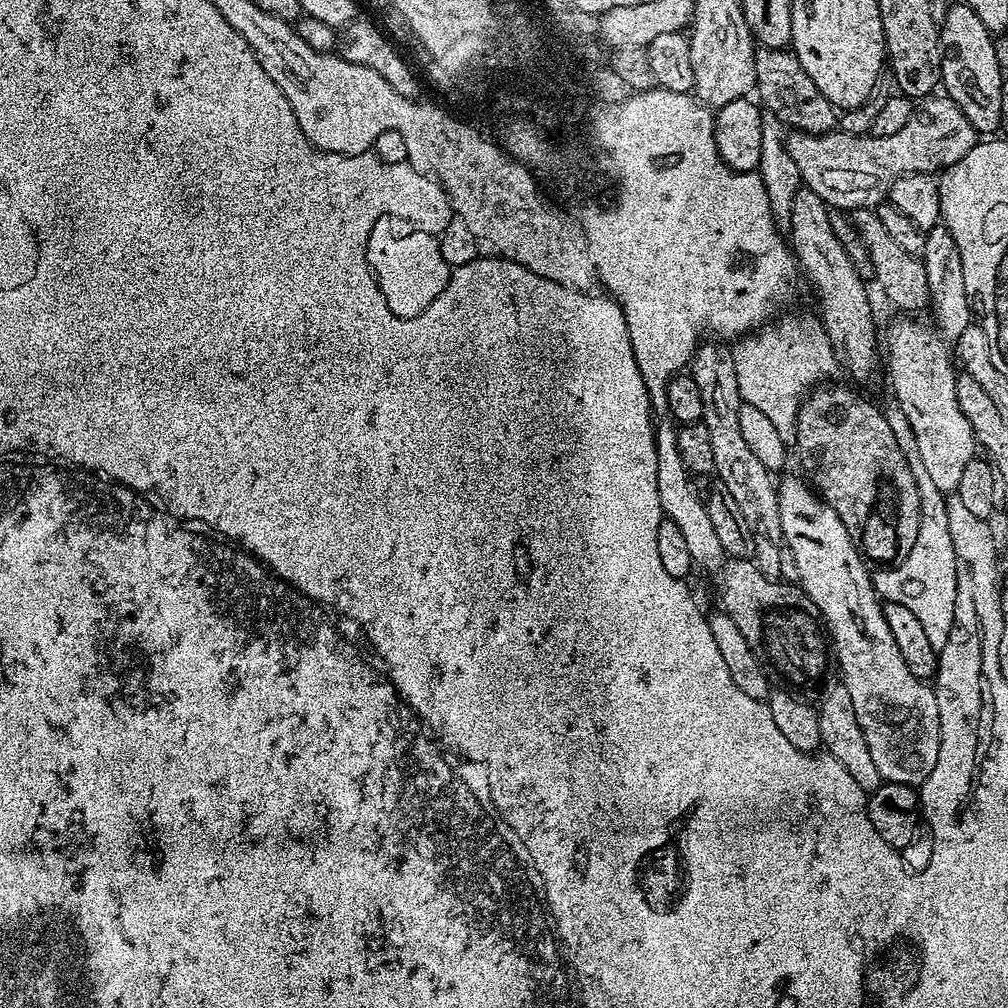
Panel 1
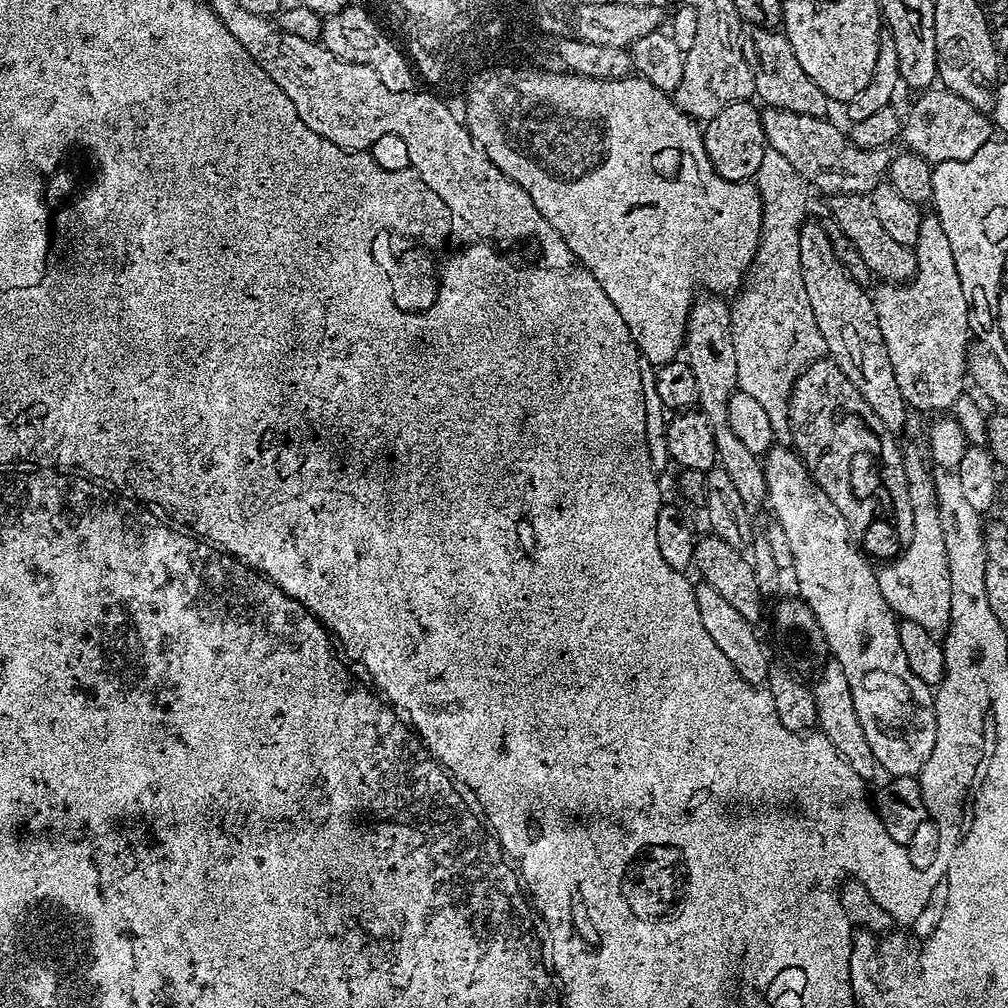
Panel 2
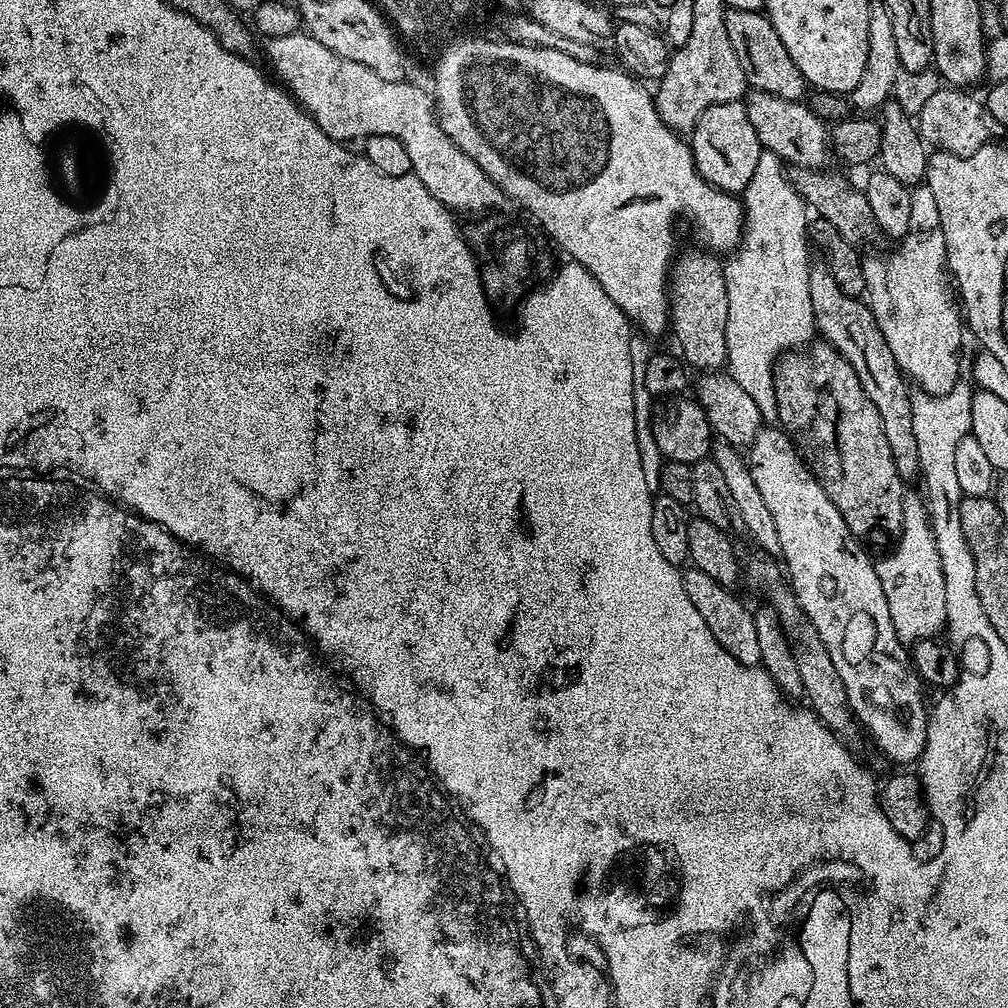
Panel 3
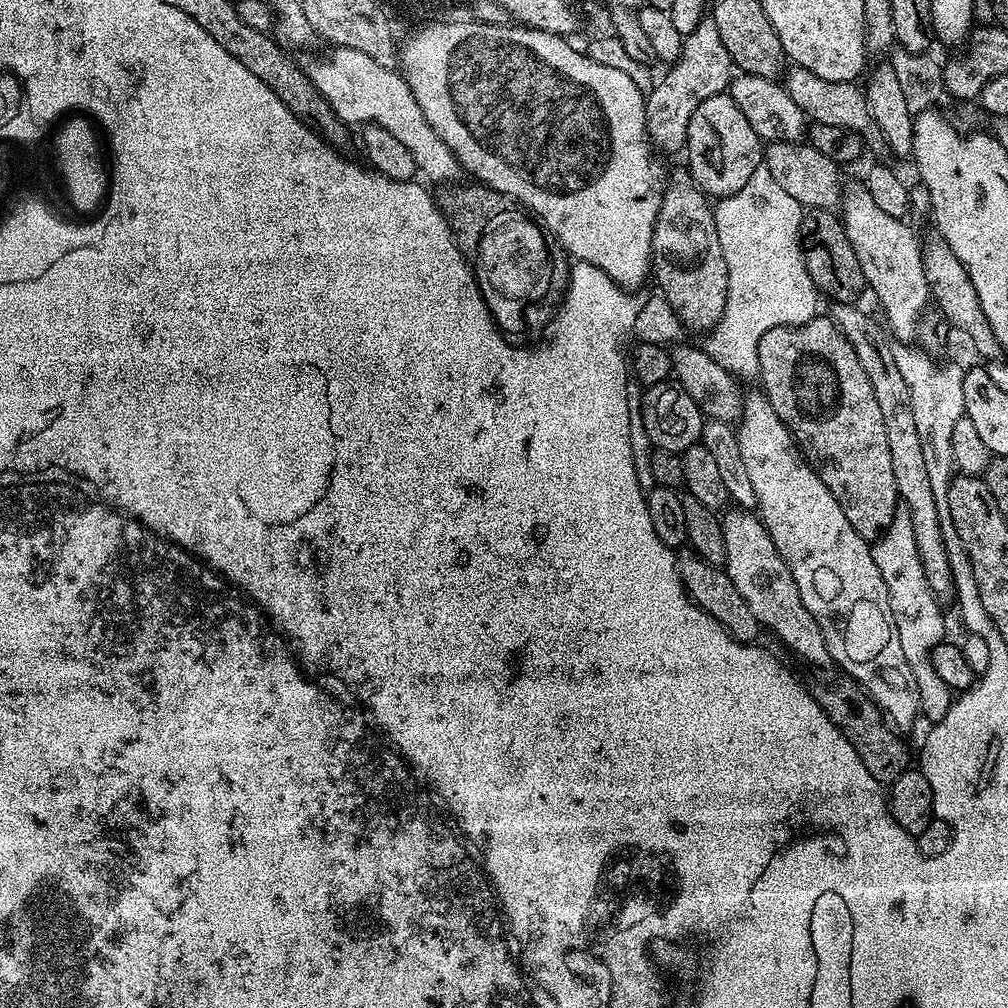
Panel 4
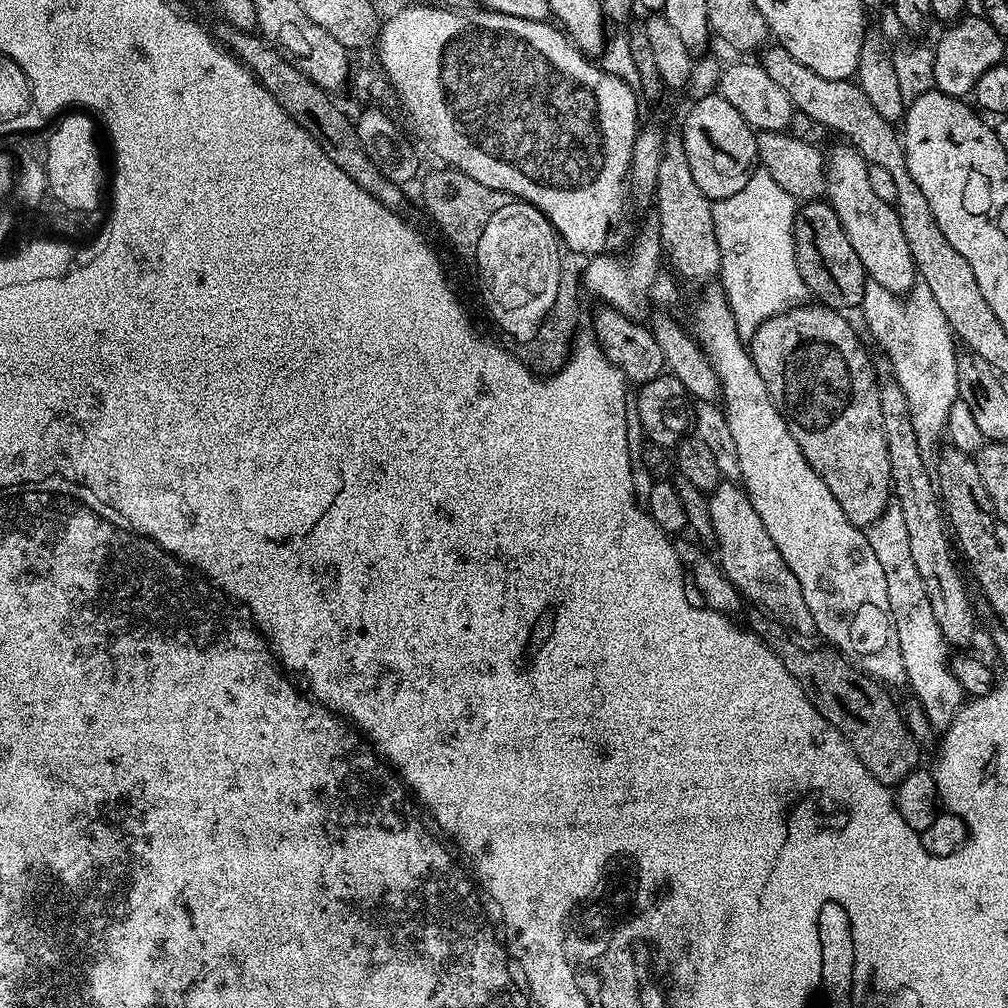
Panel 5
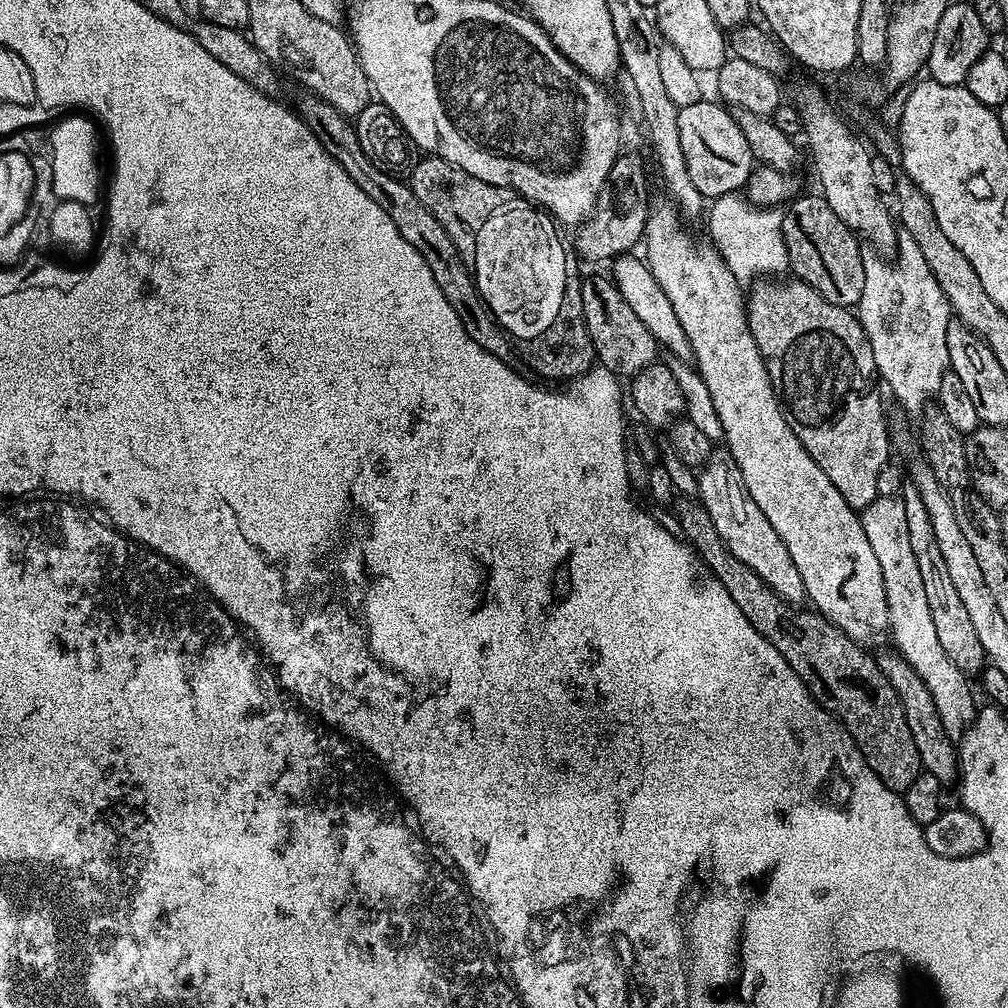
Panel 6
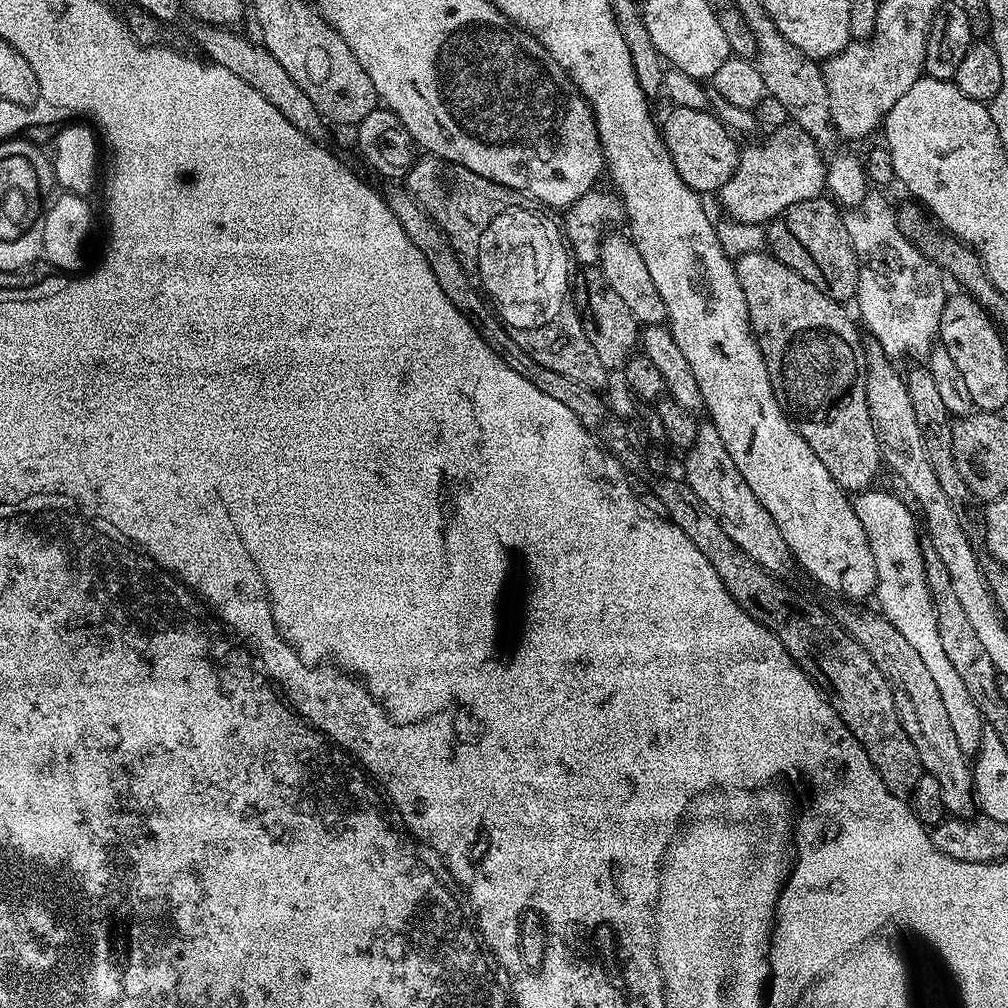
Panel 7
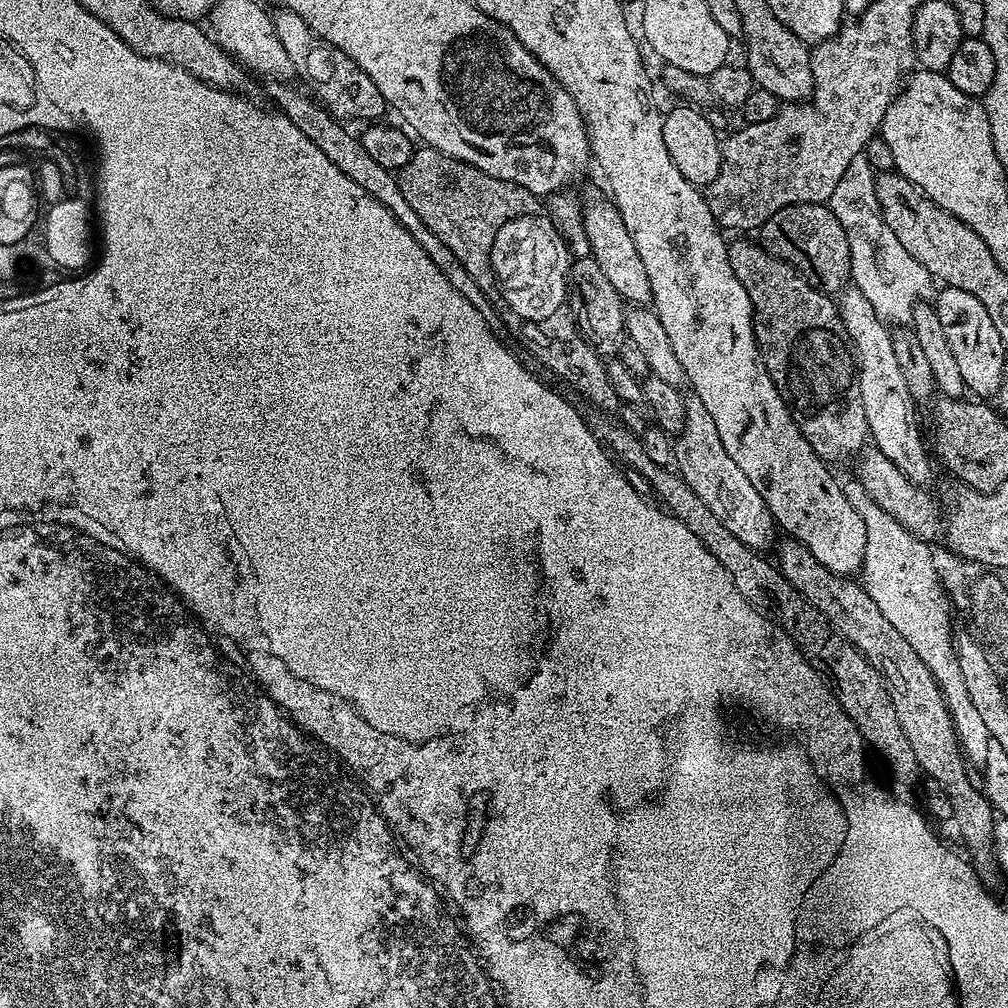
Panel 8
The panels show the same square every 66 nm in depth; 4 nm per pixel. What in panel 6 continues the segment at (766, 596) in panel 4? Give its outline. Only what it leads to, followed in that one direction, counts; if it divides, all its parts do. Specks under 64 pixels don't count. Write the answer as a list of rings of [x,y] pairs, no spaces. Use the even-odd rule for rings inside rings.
[[[713,451],[712,456],[699,469],[700,494],[699,503],[703,504],[706,514],[710,514],[710,522],[714,522],[714,530],[718,530],[718,538],[742,566],[748,566],[774,594],[778,594],[787,604],[800,606],[806,597],[802,586],[802,574],[798,574],[798,566],[794,566],[794,558],[790,558],[790,550],[778,538],[774,526],[770,526],[766,514],[762,514],[758,502],[750,498],[750,490],[746,490],[746,482],[727,451]]]

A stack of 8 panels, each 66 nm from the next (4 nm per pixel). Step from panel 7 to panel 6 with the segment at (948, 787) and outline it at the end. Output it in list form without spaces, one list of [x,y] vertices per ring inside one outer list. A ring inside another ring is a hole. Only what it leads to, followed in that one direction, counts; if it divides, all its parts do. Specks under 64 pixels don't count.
[[[895,650],[879,653],[878,663],[882,674],[894,686],[898,698],[902,702],[902,710],[906,714],[906,726],[910,726],[910,734],[914,737],[914,746],[918,746],[921,769],[938,778],[941,785],[948,786],[948,783],[957,779],[960,770],[960,758],[957,745],[946,734],[942,726],[942,718],[938,718],[938,706],[934,706],[934,698],[930,698],[930,690],[922,678],[912,669],[904,657]]]

